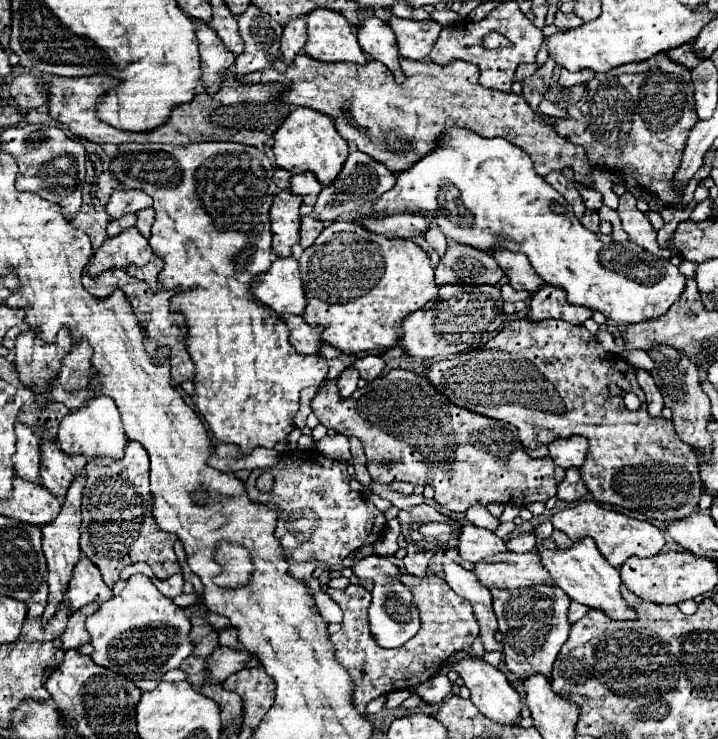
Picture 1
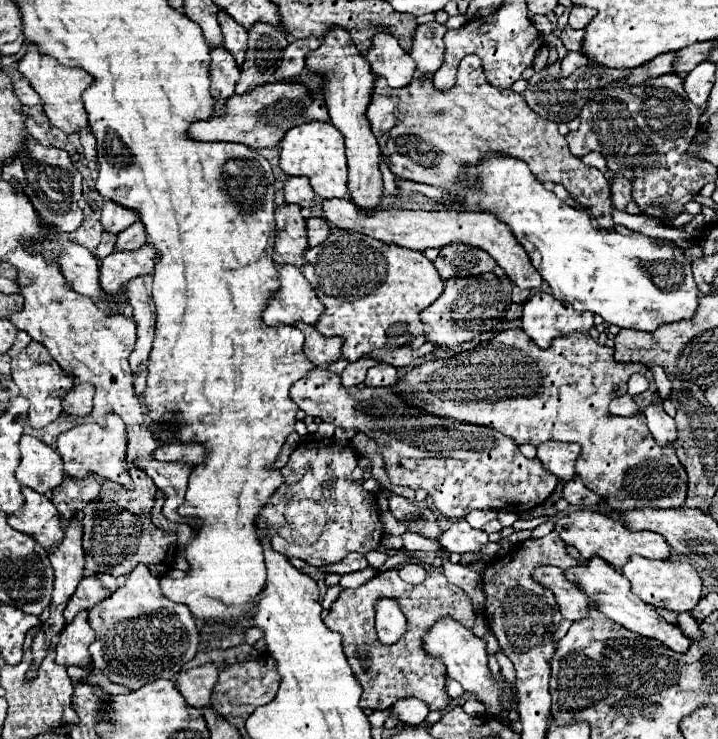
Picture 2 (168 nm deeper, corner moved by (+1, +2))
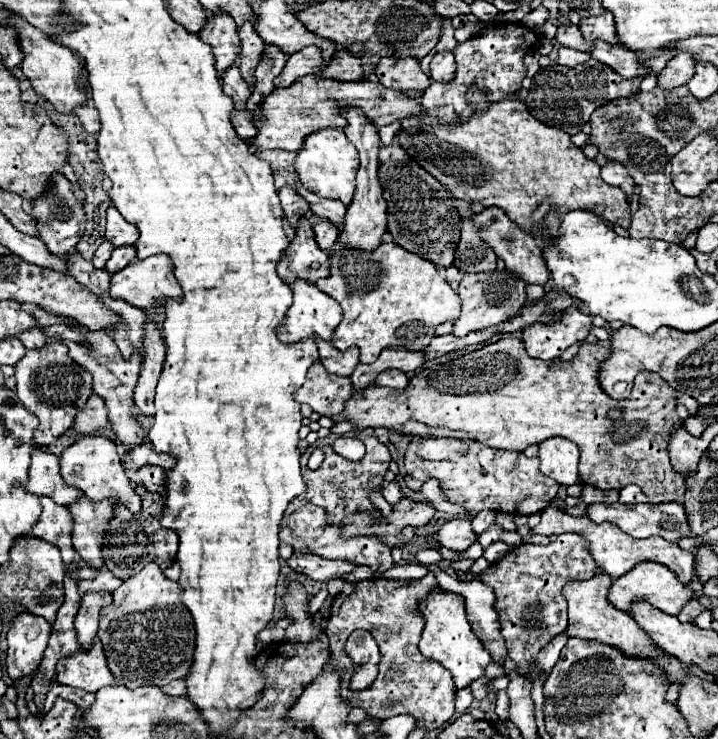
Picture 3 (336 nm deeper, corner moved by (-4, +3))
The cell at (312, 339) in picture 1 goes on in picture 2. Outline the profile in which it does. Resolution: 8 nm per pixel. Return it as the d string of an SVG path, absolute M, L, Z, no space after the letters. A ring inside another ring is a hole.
M297 324L297 328L305 334L305 354L315 366L329 366L341 356L341 346L345 340L341 338L325 338L313 326Z

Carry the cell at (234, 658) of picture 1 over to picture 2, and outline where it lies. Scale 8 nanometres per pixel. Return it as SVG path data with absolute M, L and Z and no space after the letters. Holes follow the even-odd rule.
M203 664L203 666L179 672L175 686L193 708L205 708L209 706L211 688L217 676L219 676L219 668L215 664Z

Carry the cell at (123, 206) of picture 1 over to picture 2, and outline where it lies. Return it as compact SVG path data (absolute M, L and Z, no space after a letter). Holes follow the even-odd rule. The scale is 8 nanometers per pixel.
M105 202L101 210L101 224L103 224L103 230L109 234L119 234L127 230L135 220L137 220L137 214L133 210L123 208L115 202Z

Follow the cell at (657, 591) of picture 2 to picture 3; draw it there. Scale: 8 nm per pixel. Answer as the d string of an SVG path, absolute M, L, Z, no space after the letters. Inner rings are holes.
M642 561L642 563L638 563L634 569L630 569L626 575L618 577L618 579L612 583L608 599L614 601L616 607L622 609L622 611L628 611L628 609L630 609L630 603L632 603L634 599L644 599L644 601L648 601L650 605L654 605L656 609L660 609L660 611L664 611L664 613L668 613L668 615L678 615L678 613L682 611L682 607L684 607L688 601L694 599L694 595L696 595L696 593L694 593L688 585L680 583L680 579L676 579L674 571L670 571L666 565L654 563L654 561Z

